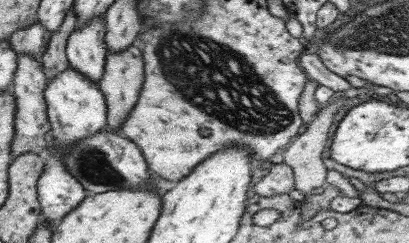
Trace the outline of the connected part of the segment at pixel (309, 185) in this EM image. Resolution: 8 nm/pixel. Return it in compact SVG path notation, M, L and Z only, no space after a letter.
M339 97L339 101L330 103L327 107L321 109L321 111L318 111L306 130L301 134L297 134L282 151L282 157L279 157L281 162L291 167L294 189L302 192L304 196L311 195L311 190L313 190L313 188L325 186L327 170L323 164L321 152L323 152L323 148L327 146L327 138L329 138L328 134L329 130L331 130L333 114L335 114L335 111L345 102L345 100L346 99L343 99L343 97Z

